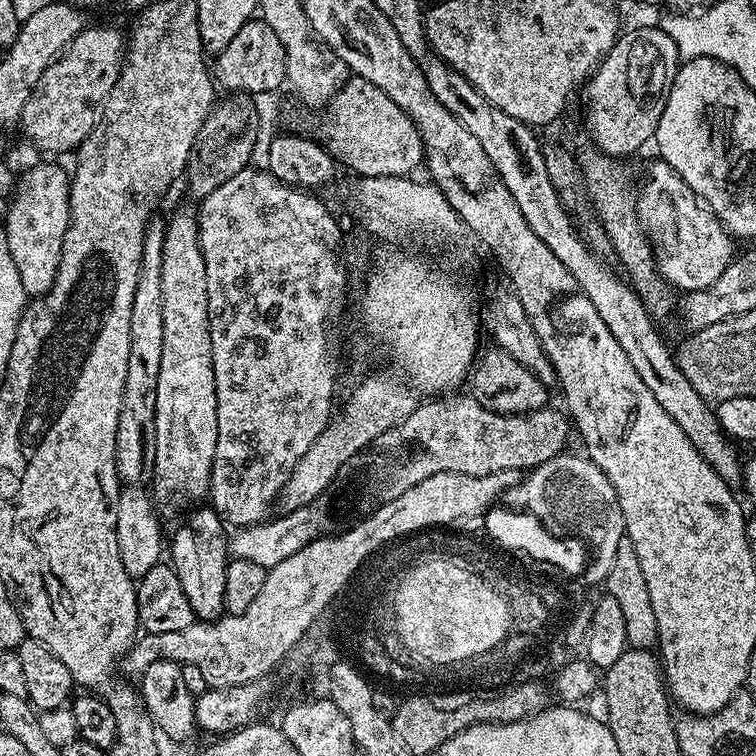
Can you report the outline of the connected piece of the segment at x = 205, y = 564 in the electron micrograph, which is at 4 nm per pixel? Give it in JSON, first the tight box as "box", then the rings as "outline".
{"box":[170,506,230,622],"outline":[[[196,506],[187,513],[188,521],[170,536],[170,563],[190,598],[190,610],[200,622],[219,620],[225,615],[224,595],[226,594],[226,566],[230,559],[228,551],[229,533],[220,515],[211,506]]]}

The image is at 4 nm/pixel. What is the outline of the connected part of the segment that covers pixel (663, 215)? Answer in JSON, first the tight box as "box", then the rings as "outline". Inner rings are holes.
{"box":[636,160,736,293],"outline":[[[661,160],[654,162],[642,186],[639,185],[636,213],[649,240],[655,267],[675,289],[687,293],[706,289],[732,263],[736,254],[735,241],[672,167]]]}

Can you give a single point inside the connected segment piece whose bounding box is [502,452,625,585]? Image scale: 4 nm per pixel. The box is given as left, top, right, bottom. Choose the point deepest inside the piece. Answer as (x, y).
(569, 494)

